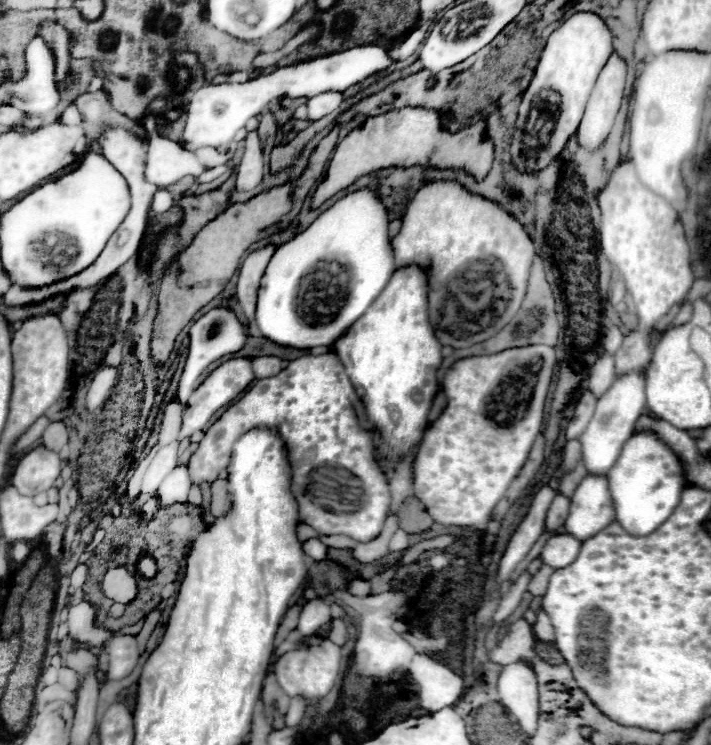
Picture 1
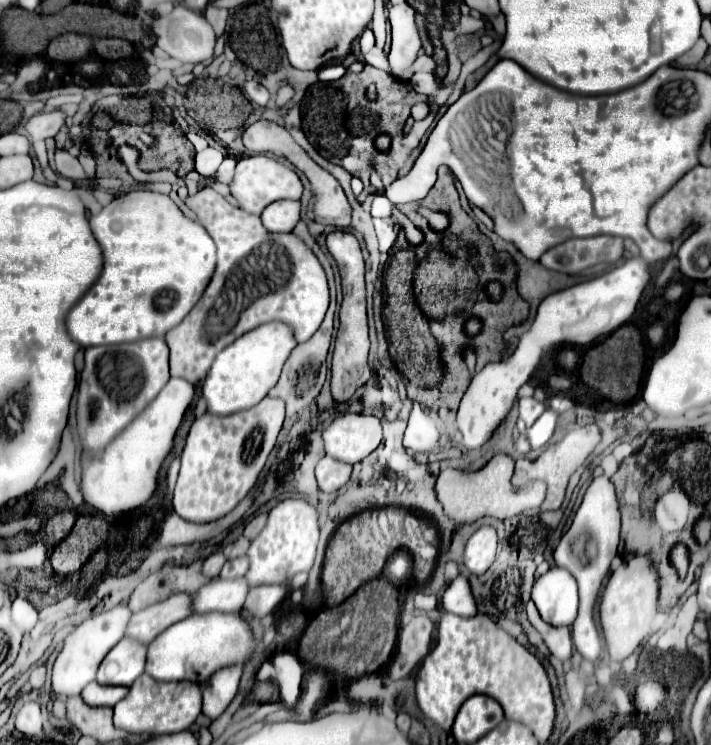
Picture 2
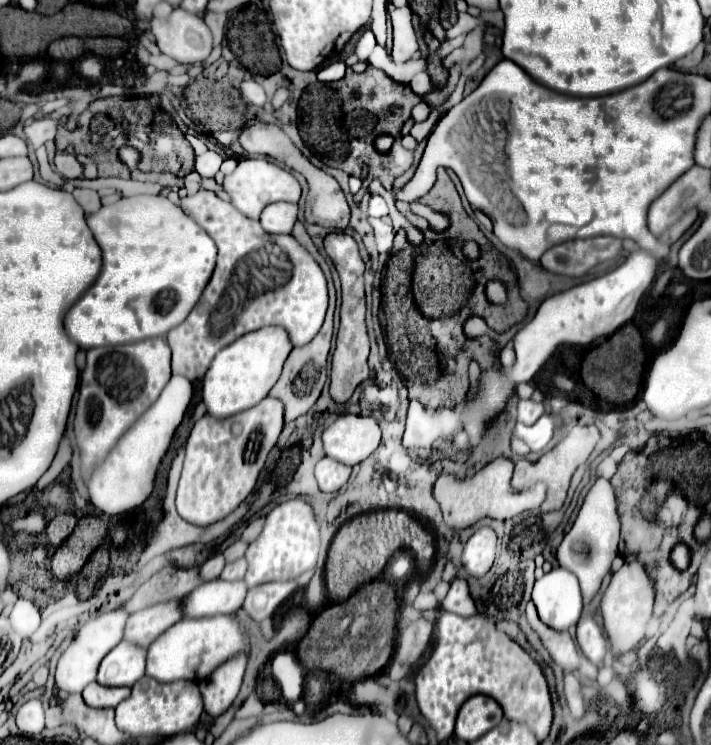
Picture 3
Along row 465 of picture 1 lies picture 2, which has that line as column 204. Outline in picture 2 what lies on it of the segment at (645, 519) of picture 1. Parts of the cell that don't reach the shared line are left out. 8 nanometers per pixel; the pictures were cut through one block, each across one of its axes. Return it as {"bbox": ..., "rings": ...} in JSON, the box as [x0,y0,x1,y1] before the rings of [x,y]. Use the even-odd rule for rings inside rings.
{"bbox":[146,614,252,684],"rings":[[[192,614],[166,628],[156,640],[152,640],[152,644],[148,644],[146,674],[150,674],[158,682],[190,680],[198,684],[208,680],[208,676],[212,676],[212,672],[216,672],[216,668],[222,668],[224,664],[236,664],[236,660],[244,660],[246,664],[252,656],[252,650],[252,634],[240,614]]]}

